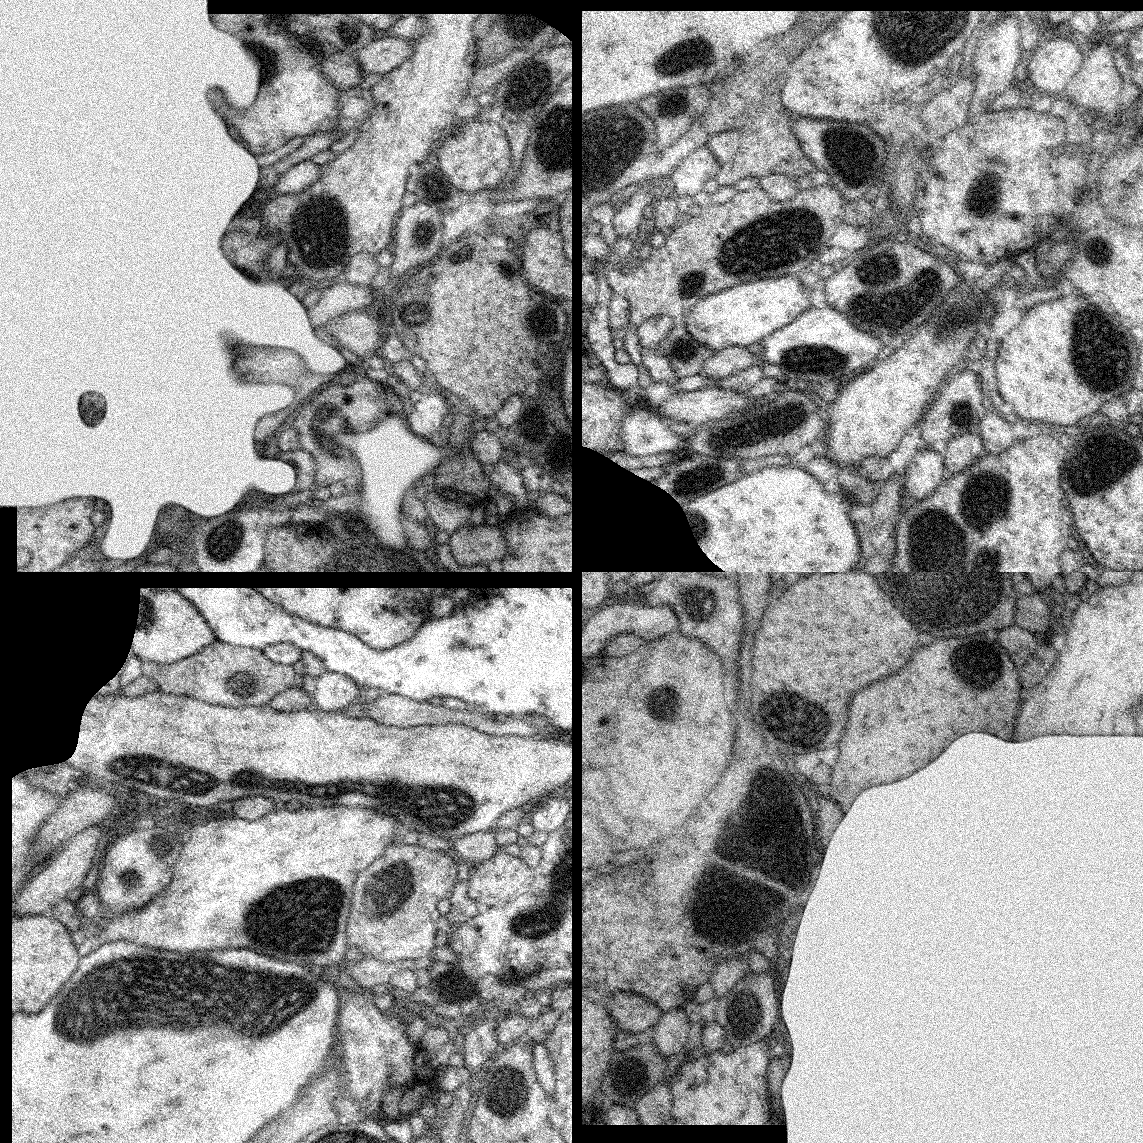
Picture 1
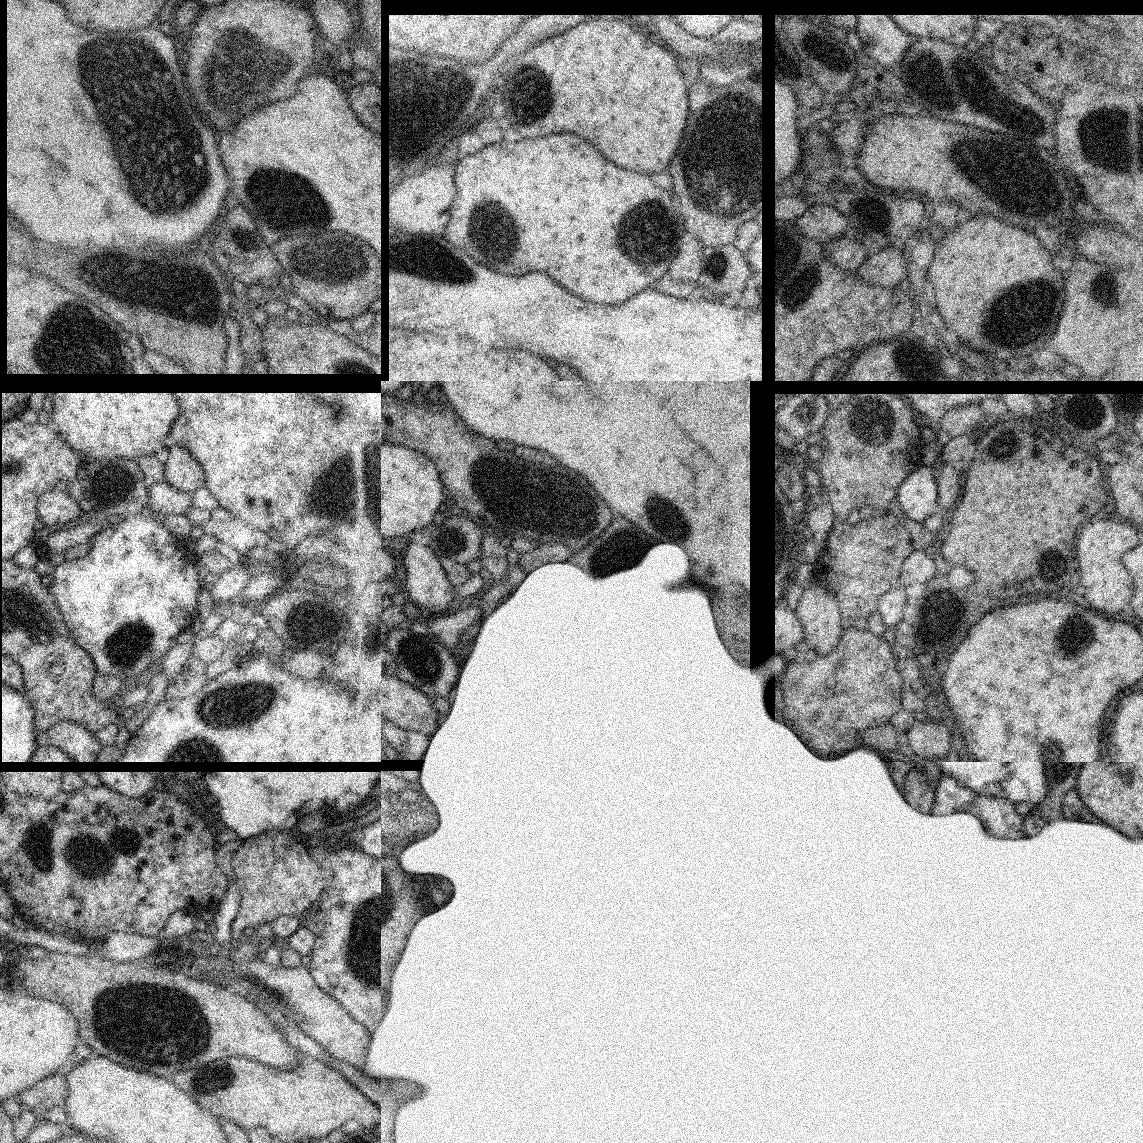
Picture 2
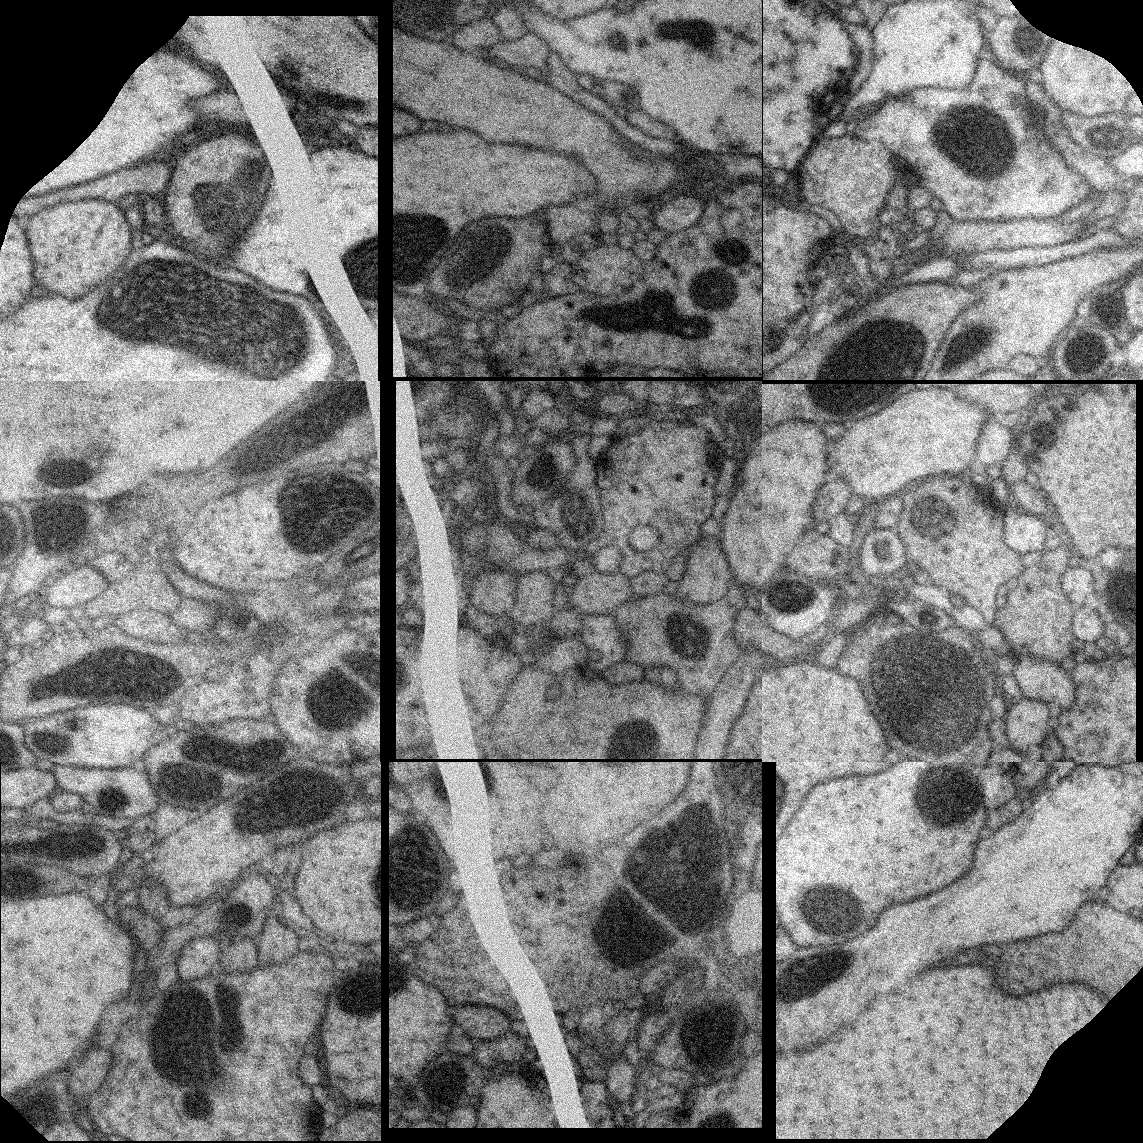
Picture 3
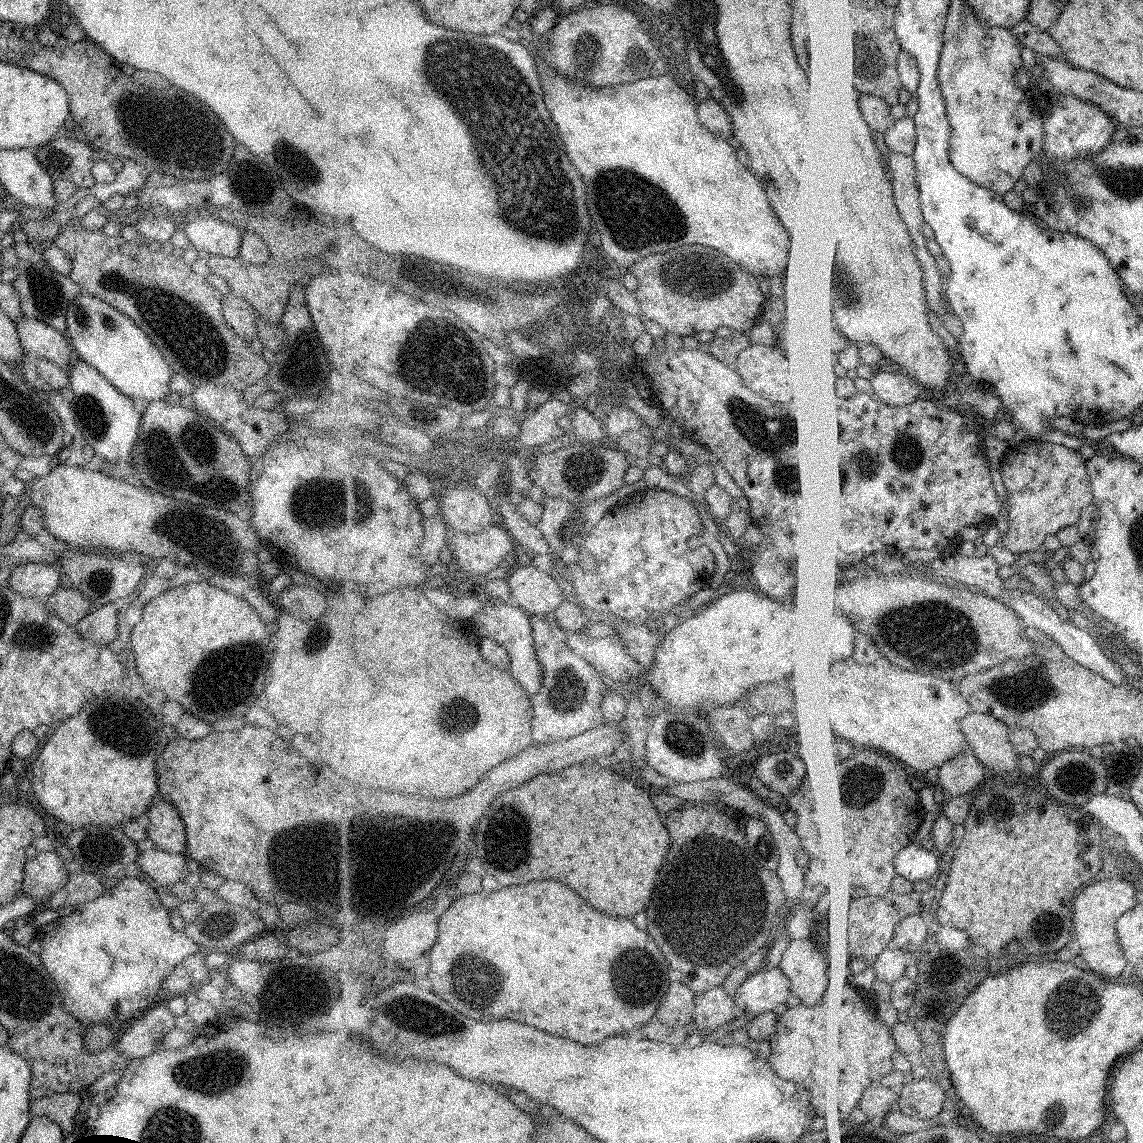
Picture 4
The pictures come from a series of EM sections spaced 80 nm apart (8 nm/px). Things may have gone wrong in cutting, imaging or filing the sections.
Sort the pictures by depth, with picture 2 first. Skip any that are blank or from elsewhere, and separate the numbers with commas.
2, 3, 4, 1

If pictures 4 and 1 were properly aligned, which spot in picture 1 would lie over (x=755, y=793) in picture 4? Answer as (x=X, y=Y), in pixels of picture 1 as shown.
(x=301, y=508)

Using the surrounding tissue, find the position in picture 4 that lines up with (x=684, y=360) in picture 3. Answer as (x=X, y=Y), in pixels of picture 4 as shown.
(x=759, y=492)

